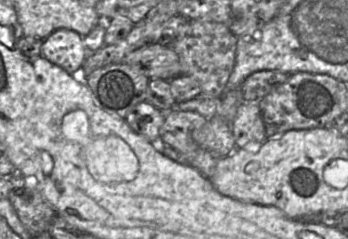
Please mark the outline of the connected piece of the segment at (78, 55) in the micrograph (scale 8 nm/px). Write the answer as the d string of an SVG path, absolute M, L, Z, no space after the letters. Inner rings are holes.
M67 28L55 30L44 39L41 48L41 55L44 58L71 75L82 68L88 54L83 37Z

